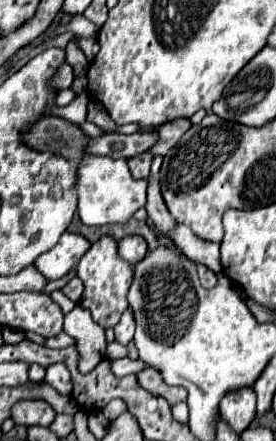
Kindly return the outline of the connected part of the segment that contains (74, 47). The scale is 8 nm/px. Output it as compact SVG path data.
M74 36L74 38L68 42L68 46L66 46L66 62L74 68L74 74L76 74L76 76L82 76L82 74L86 74L86 70L88 70L88 60L86 60L84 52L80 50L78 40L80 40L80 38Z

